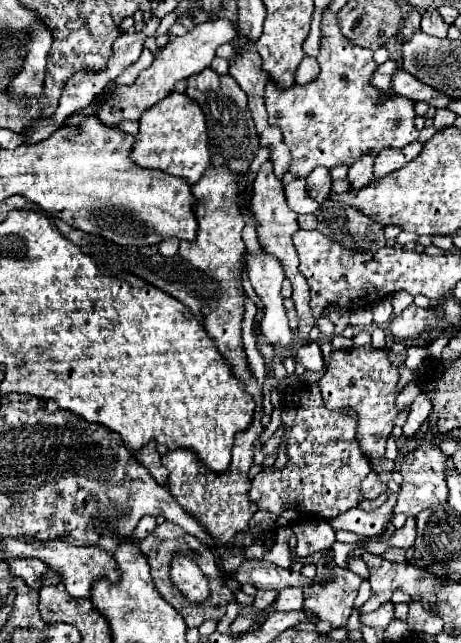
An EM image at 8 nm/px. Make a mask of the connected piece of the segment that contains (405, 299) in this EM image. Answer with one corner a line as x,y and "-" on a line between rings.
399,291
393,293
390,300
393,306
393,314
391,316
391,319
393,319
413,303
414,297
405,291

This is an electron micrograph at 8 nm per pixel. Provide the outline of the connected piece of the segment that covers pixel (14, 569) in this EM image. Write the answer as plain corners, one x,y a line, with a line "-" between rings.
13,559
9,561
9,567
11,573
15,577
21,577
33,591
39,591
43,587
43,577
49,573
49,567
39,559

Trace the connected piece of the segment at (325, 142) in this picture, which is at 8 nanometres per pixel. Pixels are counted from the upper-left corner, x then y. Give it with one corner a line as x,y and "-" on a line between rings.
323,11
323,43
321,53
317,57
319,61
319,75
305,83
305,85
293,85
289,89
279,89
275,81
269,81
265,87
265,107
269,113
271,125
279,127
283,133
283,139
291,151
291,165
289,173
297,179
307,177
315,167
327,167
333,169
337,165
351,167
363,153
379,153
385,147
405,147
407,143
417,139
417,129
413,125
415,109
413,103
405,97
387,97
383,103
379,103
379,89
373,89
371,85
371,73
375,73
377,63
373,61
373,51
363,49
357,45
351,45
339,29
339,19
335,13

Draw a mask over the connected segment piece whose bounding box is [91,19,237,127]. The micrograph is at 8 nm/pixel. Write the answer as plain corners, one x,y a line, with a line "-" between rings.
205,21
199,23
193,31
189,31
183,37
173,37
155,57
155,61
151,63
149,69
141,71
137,81
131,87
119,87
111,93
101,93
99,97
95,97
95,101
91,103
95,109
95,115
99,117
99,121
107,127
119,127
121,121
139,121
141,115
153,107
157,101
161,101
163,97
167,97
171,93
171,89
175,87
177,81
187,79
191,75
201,73
203,69
207,69
215,57
215,49
223,43
231,43
235,39
235,27
225,21

